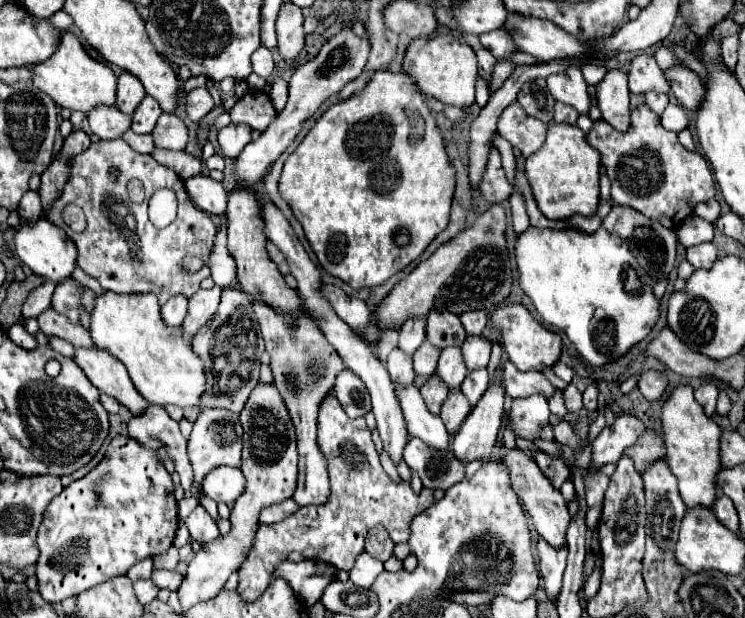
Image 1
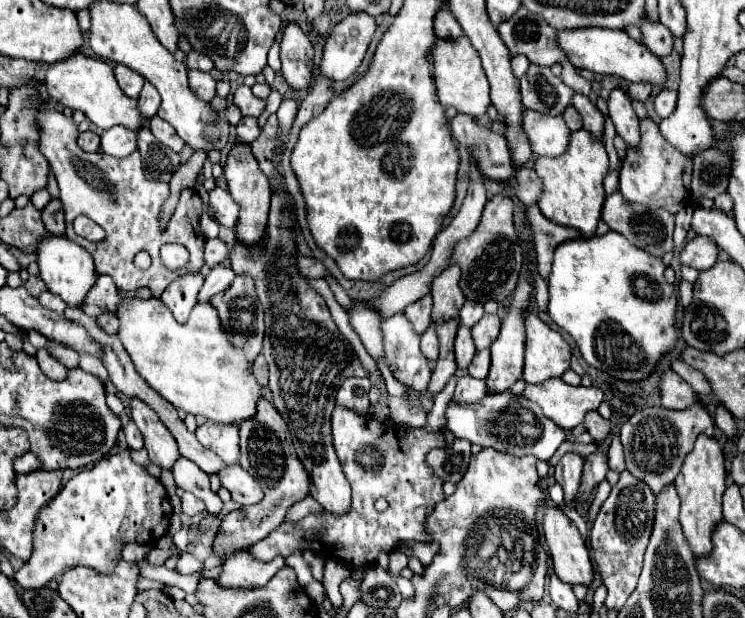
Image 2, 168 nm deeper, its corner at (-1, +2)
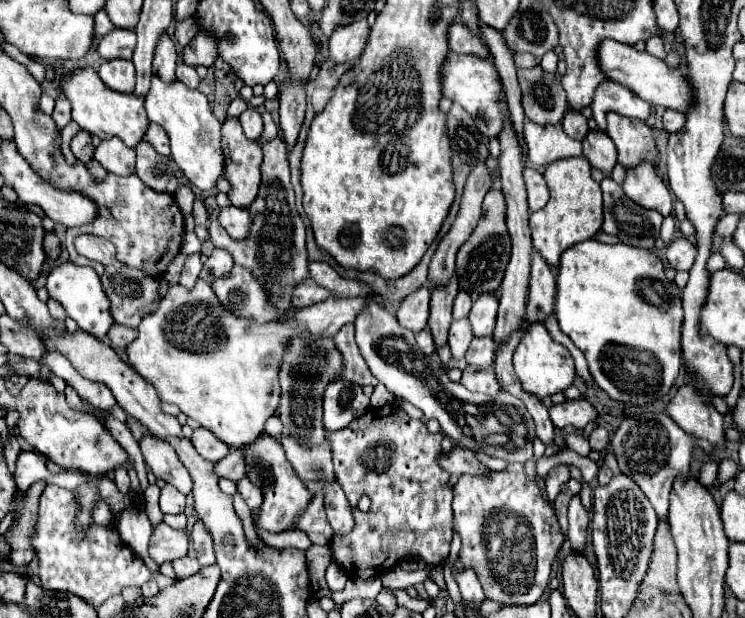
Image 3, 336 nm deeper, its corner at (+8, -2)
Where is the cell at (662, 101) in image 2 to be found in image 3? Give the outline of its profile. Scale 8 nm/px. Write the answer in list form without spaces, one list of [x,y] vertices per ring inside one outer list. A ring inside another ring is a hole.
[[[665,109],[663,113],[663,127],[665,131],[679,131],[683,127],[685,119],[683,119],[683,113],[681,111],[675,111],[675,109]]]

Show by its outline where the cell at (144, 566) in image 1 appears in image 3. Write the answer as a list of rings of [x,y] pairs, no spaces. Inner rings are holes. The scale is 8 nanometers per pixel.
[[[159,523],[155,527],[149,543],[149,557],[157,565],[185,557],[187,549],[189,549],[189,537],[185,531],[175,531],[165,523]]]

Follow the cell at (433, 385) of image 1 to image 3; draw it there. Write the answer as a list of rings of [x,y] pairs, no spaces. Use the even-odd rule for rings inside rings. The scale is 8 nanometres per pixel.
[[[457,277],[451,279],[451,283],[445,289],[439,289],[437,293],[431,293],[431,315],[429,315],[429,329],[435,341],[435,349],[439,351],[447,343],[447,333],[451,327],[451,307],[453,299],[457,295]]]

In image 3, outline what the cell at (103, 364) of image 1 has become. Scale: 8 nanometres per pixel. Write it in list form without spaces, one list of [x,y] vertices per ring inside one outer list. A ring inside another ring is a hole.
[[[145,433],[139,439],[139,447],[141,447],[141,455],[143,455],[145,465],[153,471],[153,475],[157,479],[171,483],[183,495],[191,493],[191,489],[193,489],[191,475],[183,467],[183,463],[179,461],[179,457],[175,455],[173,447],[169,447],[169,443],[163,443],[163,439],[159,439],[153,433]]]

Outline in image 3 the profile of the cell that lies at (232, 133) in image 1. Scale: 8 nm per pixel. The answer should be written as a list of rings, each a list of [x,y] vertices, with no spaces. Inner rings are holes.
[[[249,107],[247,111],[243,111],[243,113],[239,115],[239,123],[241,123],[241,127],[243,127],[245,137],[247,137],[247,139],[251,139],[251,141],[259,139],[259,135],[263,133],[261,113],[259,113],[257,109],[253,109],[253,107]]]

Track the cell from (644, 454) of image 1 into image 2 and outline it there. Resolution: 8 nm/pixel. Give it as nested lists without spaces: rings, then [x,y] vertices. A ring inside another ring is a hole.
[[[698,403],[684,411],[670,411],[666,407],[646,407],[636,411],[622,427],[620,427],[620,441],[626,455],[626,469],[644,481],[652,493],[660,493],[664,487],[672,485],[684,457],[694,447],[698,435],[712,435],[714,423],[706,409],[706,405]]]

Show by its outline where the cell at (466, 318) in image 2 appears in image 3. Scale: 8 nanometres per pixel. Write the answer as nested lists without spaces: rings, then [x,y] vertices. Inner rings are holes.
[[[459,291],[459,295],[455,297],[453,303],[453,319],[465,319],[471,311],[471,299],[465,291]]]

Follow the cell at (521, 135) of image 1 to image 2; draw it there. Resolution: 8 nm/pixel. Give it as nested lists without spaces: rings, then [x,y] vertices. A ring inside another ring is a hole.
[[[524,111],[524,129],[530,137],[532,151],[536,155],[558,157],[566,151],[570,141],[570,129],[566,127],[562,117],[552,117],[544,113]]]

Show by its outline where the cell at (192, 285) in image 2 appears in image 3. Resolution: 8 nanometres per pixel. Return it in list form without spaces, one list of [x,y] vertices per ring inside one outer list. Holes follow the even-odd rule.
[[[199,253],[195,255],[189,255],[185,265],[183,265],[183,273],[179,277],[179,285],[183,285],[185,289],[193,289],[195,283],[197,283],[197,277],[199,277],[199,271],[201,271],[201,261],[199,261]]]

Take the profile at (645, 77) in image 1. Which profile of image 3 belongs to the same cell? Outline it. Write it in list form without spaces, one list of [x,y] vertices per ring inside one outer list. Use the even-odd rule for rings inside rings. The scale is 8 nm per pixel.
[[[609,80],[599,83],[599,87],[595,89],[591,109],[593,109],[593,119],[597,127],[603,131],[605,131],[605,115],[609,111],[615,111],[625,117],[643,119],[643,121],[651,113],[651,105],[647,101],[639,99],[633,91],[627,91],[627,87],[621,87]]]

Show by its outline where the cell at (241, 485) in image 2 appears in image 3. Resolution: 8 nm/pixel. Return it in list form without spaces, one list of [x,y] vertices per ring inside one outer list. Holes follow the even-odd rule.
[[[239,479],[237,481],[237,493],[245,499],[245,503],[249,505],[249,509],[259,509],[261,507],[261,501],[263,501],[263,495],[259,493],[259,487],[255,487],[249,479]]]

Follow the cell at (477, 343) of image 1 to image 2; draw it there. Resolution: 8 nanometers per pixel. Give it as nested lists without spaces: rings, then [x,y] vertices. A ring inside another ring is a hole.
[[[484,313],[484,317],[480,319],[480,323],[476,323],[472,327],[472,337],[474,337],[474,343],[476,343],[476,349],[486,349],[494,343],[494,339],[498,337],[498,331],[500,331],[500,317],[498,315],[490,315],[490,313]]]

